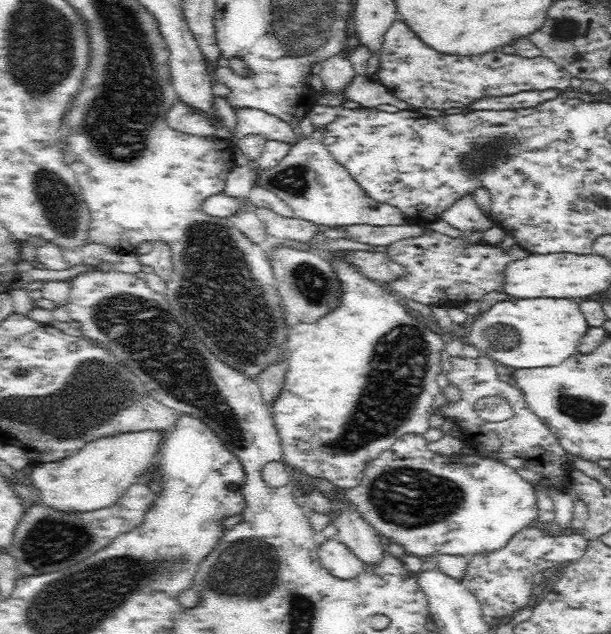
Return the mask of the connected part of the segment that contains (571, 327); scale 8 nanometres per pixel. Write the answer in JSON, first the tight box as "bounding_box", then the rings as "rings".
{"bounding_box":[461,297,589,369],"rings":[[[568,297],[524,298],[491,304],[483,313],[475,315],[461,336],[484,357],[507,367],[531,369],[557,365],[572,356],[577,352],[578,340],[589,327],[579,304]]]}

